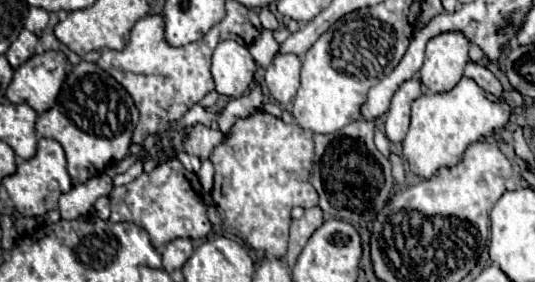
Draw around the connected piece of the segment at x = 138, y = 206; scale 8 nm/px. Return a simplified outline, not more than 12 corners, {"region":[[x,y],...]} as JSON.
{"region":[[179,159],[109,193],[111,221],[143,227],[155,249],[201,239],[211,223]]}

